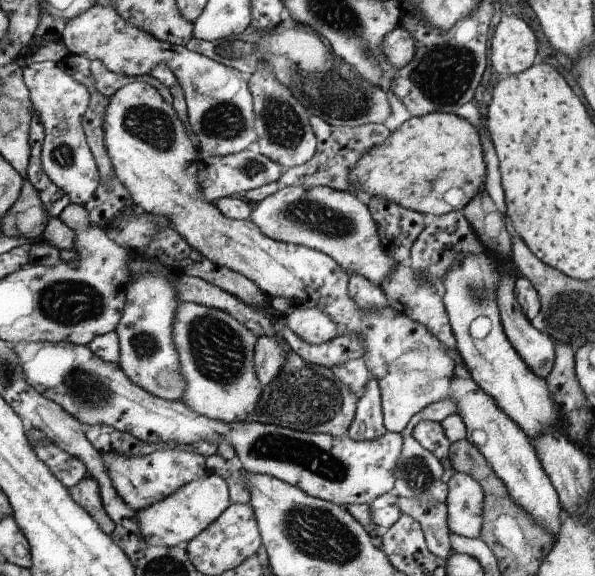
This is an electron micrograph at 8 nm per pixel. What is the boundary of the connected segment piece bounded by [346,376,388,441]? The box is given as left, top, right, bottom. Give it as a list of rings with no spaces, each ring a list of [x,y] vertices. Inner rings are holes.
[[[371,376],[364,394],[358,398],[358,408],[347,436],[356,441],[371,441],[388,432],[383,423],[381,394],[378,381]]]

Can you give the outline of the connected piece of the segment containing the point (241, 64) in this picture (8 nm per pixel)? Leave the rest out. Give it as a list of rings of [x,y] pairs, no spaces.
[[[296,23],[294,28],[278,30],[277,27],[264,34],[246,31],[213,41],[194,36],[186,47],[246,74],[252,74],[261,62],[270,65],[276,78],[295,94],[309,115],[337,127],[383,124],[392,114],[387,92],[356,74],[341,58],[332,54],[326,40],[302,23]]]

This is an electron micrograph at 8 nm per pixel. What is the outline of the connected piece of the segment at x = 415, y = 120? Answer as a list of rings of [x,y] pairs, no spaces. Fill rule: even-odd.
[[[431,112],[421,117],[412,117],[410,120],[405,121],[400,128],[398,128],[381,144],[369,150],[362,159],[360,159],[351,170],[349,175],[349,184],[357,186],[357,192],[361,190],[362,192],[368,192],[372,194],[372,197],[381,196],[386,200],[395,202],[403,206],[404,208],[418,211],[421,213],[434,214],[435,216],[442,216],[442,214],[448,214],[453,210],[462,210],[476,195],[484,194],[487,192],[486,186],[486,163],[484,163],[484,155],[482,155],[482,145],[479,137],[478,128],[472,126],[468,123],[466,119],[456,115],[455,113],[445,113],[445,112]]]

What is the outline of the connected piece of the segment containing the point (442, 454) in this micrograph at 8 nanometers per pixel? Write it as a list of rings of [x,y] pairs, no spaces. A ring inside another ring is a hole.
[[[421,420],[413,428],[413,437],[430,452],[433,452],[445,464],[443,481],[447,483],[454,472],[449,466],[449,446],[451,442],[446,438],[443,426],[439,420]]]

